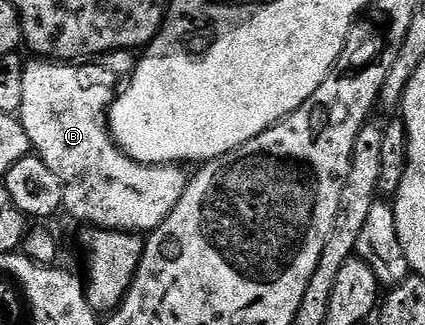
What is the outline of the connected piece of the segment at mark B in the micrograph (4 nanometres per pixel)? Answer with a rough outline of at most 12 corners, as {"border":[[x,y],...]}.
{"border":[[126,53],[35,58],[20,118],[91,228],[153,233],[188,175],[137,163],[108,116]]}

